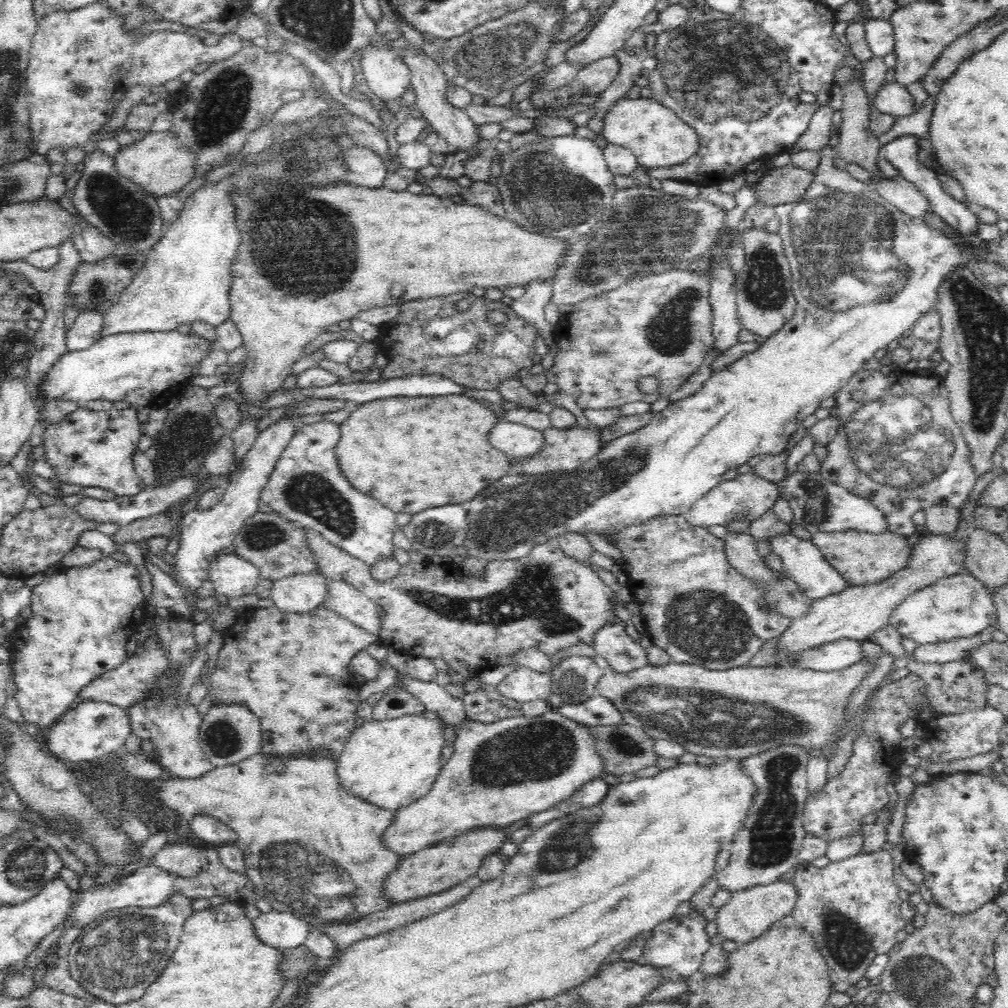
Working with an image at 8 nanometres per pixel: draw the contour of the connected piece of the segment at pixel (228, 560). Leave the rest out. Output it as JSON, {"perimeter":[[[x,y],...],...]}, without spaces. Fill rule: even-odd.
{"perimeter":[[[224,553],[218,554],[216,560],[210,563],[209,580],[214,585],[216,593],[224,594],[228,598],[238,598],[238,596],[251,594],[254,592],[256,585],[262,582],[260,571],[252,562],[248,562],[238,554],[226,555]]]}

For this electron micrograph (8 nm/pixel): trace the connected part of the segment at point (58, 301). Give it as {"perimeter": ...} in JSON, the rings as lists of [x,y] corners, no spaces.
{"perimeter":[[[72,239],[68,241],[62,241],[61,245],[58,245],[56,249],[59,251],[58,264],[52,266],[52,268],[42,269],[35,271],[35,269],[23,259],[16,260],[14,262],[6,262],[6,266],[2,266],[2,270],[8,272],[14,272],[14,275],[25,276],[30,280],[32,287],[41,291],[42,306],[45,308],[46,317],[42,321],[40,329],[35,332],[35,349],[32,351],[31,357],[28,359],[27,374],[32,380],[32,386],[35,389],[39,389],[41,385],[41,378],[49,373],[51,368],[56,364],[56,361],[68,351],[66,346],[66,327],[65,327],[65,306],[67,298],[67,286],[71,282],[72,275],[83,264],[80,259],[80,253],[78,249],[74,247],[74,241]]]}

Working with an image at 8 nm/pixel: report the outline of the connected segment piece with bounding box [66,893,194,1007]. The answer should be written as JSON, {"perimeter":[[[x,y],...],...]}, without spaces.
{"perimeter":[[[180,893],[170,896],[162,906],[130,906],[113,910],[100,917],[92,925],[82,928],[78,938],[71,944],[66,959],[69,974],[91,996],[100,997],[100,1000],[113,1004],[115,1007],[138,1000],[166,968],[171,956],[179,946],[184,923],[192,913],[194,913],[193,899],[180,895]]]}

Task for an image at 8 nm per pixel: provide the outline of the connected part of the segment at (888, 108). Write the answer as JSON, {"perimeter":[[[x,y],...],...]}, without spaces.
{"perimeter":[[[884,83],[873,98],[875,109],[878,112],[905,117],[915,113],[918,106],[915,106],[913,98],[907,87],[898,83]]]}

